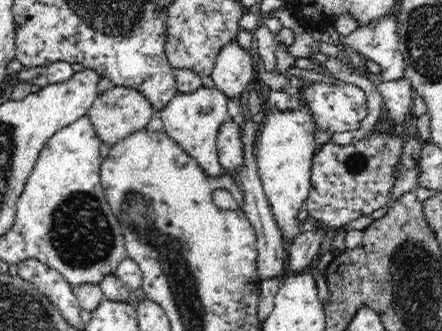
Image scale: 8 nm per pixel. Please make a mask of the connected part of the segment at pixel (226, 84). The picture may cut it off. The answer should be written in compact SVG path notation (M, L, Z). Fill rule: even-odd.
M233 39L220 49L215 67L212 70L212 80L216 88L228 96L240 96L249 90L250 81L253 79L254 67L252 55Z

